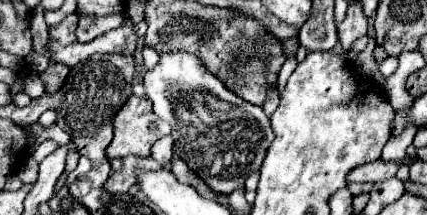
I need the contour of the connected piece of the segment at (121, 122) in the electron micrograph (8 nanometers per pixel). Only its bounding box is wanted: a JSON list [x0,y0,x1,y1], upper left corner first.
[106,95,170,157]

